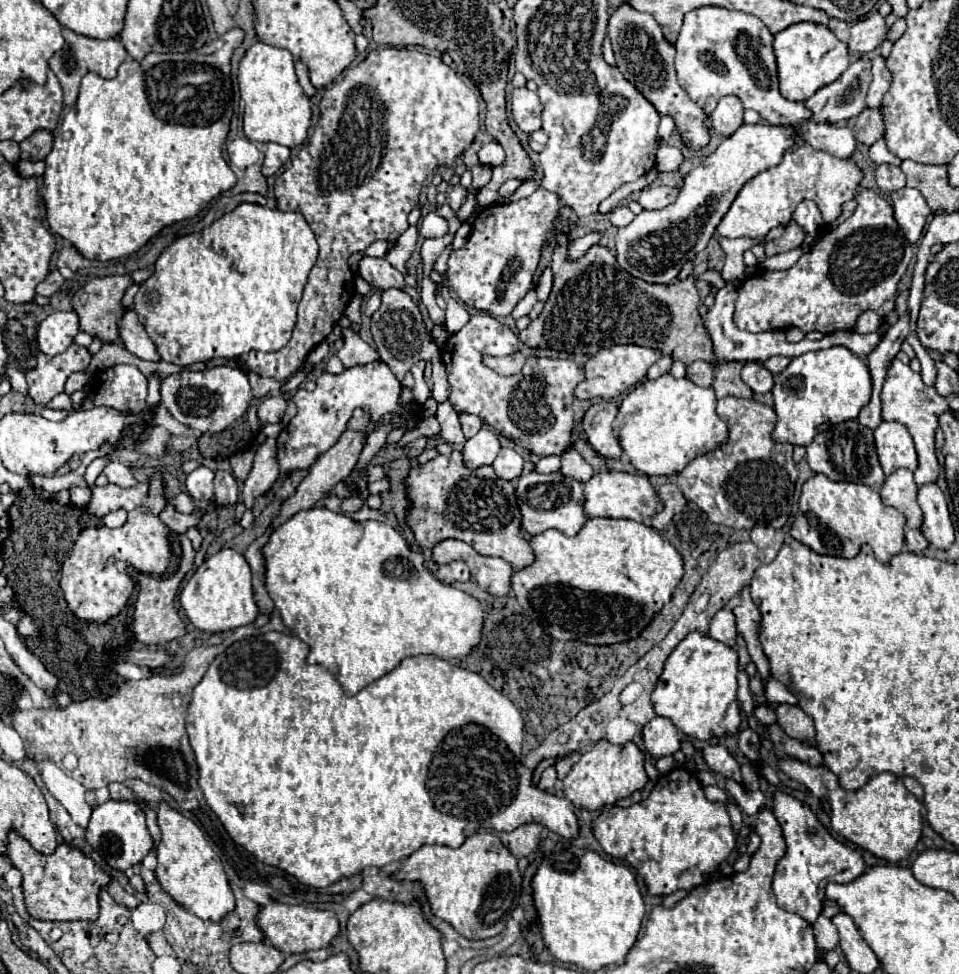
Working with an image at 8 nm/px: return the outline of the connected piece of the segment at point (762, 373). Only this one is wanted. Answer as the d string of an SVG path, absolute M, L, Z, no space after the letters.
M748 361L742 369L742 381L754 391L754 393L768 393L774 385L774 377L770 371L766 371L760 363Z

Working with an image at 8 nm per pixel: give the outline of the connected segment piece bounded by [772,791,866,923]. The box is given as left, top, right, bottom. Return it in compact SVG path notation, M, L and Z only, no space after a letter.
M776 791L774 815L786 839L786 855L778 861L774 881L772 881L778 907L800 915L808 923L814 923L818 915L822 913L822 905L826 899L826 885L828 883L850 883L858 879L858 875L866 871L864 859L856 849L836 841L826 831L826 827L816 819L810 807L802 805L798 799L786 793Z

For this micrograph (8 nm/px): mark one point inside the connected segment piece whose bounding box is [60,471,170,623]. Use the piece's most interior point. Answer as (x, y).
(94, 581)

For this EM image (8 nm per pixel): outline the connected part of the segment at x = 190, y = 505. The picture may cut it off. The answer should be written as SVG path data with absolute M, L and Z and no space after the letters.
M180 493L174 501L170 501L174 507L178 507L178 511L180 513L186 513L186 515L190 515L190 513L194 513L196 511L196 505L194 505L194 501L190 499L190 495L188 493Z

